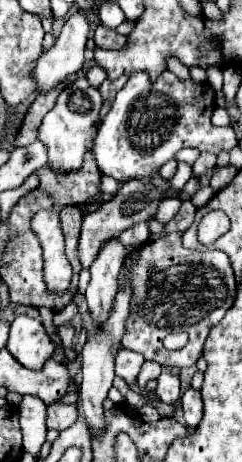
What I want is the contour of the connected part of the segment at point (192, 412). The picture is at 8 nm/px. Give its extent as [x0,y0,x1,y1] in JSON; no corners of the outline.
[182,388,202,428]

